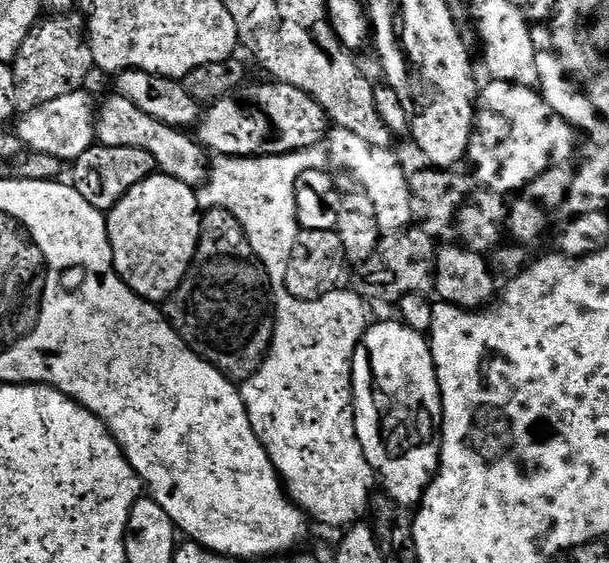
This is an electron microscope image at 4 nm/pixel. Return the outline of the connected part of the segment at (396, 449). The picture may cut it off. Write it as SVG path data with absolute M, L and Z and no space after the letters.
M401 321L371 322L354 350L354 420L360 445L368 465L376 468L376 479L385 494L407 509L422 502L426 486L438 474L440 424L442 422L442 394L434 368L427 336L414 331Z

